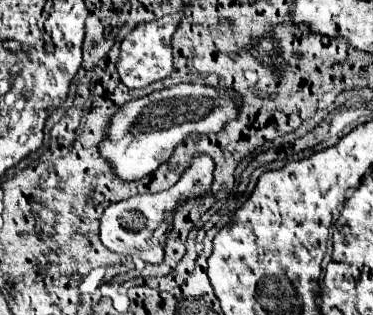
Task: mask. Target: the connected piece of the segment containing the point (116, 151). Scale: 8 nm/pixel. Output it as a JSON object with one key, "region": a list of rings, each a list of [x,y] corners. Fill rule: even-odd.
{"region":[[[177,84],[151,92],[145,98],[125,104],[113,118],[107,138],[101,142],[101,156],[111,164],[121,180],[139,180],[155,172],[171,158],[175,148],[191,136],[219,134],[227,122],[239,116],[243,96],[235,90],[219,90],[209,84]]]}

